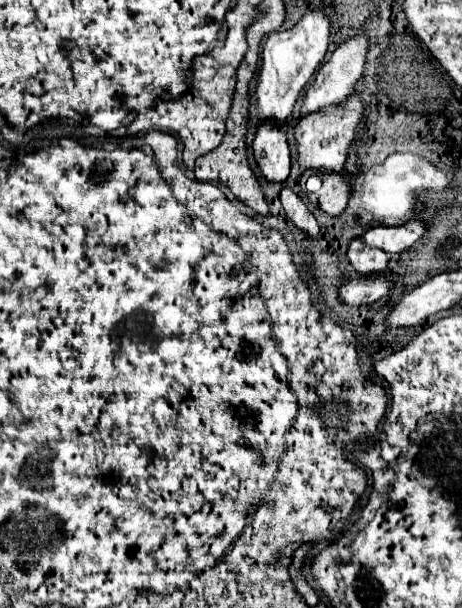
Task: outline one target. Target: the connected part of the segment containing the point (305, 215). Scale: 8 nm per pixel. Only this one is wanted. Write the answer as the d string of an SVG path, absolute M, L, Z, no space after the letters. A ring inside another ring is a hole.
M284 186L280 190L280 200L282 200L282 206L288 214L288 218L298 226L302 228L304 232L308 232L310 236L316 236L318 234L318 222L314 218L314 214L308 210L308 206L304 204L304 200L290 188L290 186Z

